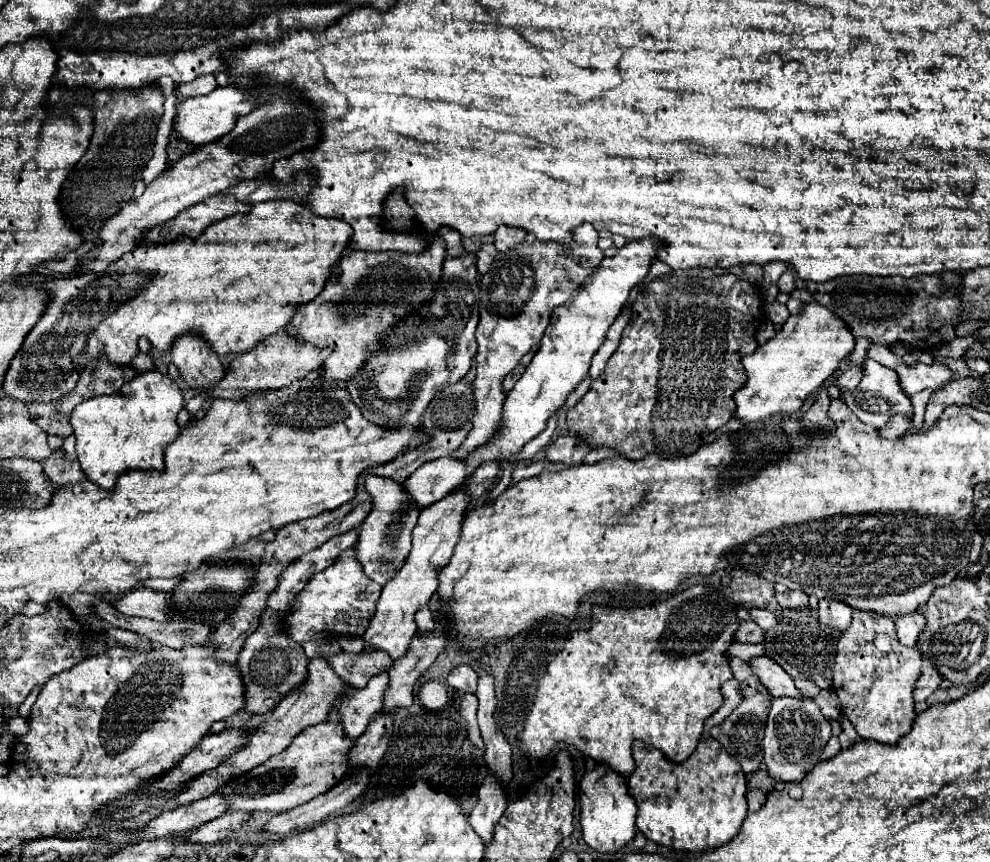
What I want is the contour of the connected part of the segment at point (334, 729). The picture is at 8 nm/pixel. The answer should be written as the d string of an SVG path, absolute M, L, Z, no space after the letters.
M330 720L318 726L308 726L298 736L294 736L292 744L266 760L264 764L256 766L252 772L230 780L218 788L218 796L228 800L230 810L242 812L288 812L300 804L306 804L314 796L330 790L336 782L340 782L346 772L346 754L352 748L352 740L344 734L340 722Z

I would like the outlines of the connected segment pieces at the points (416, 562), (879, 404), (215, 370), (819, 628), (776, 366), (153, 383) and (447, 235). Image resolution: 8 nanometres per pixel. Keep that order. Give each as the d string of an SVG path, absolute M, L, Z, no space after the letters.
M452 492L440 502L422 508L418 524L412 532L412 550L408 554L408 560L404 562L400 572L382 588L380 600L376 604L376 612L370 618L368 630L362 636L364 644L372 646L372 652L386 652L390 660L400 660L408 652L408 644L416 634L414 614L430 602L432 594L438 588L436 568L448 564L452 556L452 548L460 538L460 524L468 508L468 502L470 502L468 496Z
M866 358L864 364L864 376L862 382L856 390L842 390L842 400L848 404L848 408L868 426L872 428L886 428L892 420L892 416L902 414L902 416L912 416L914 408L906 392L900 388L900 382L896 380L896 372L892 372L888 366Z
M180 336L172 350L172 364L180 370L180 378L196 390L202 390L206 386L214 386L224 378L224 368L218 360L218 356L210 350L210 346L200 340L200 336Z
M782 608L780 614L776 614L778 626L772 630L766 630L766 652L772 660L778 660L780 666L794 678L804 676L808 680L814 680L820 688L832 686L832 660L836 650L836 640L842 632L828 632L822 624L818 624L816 610L800 608L800 610L786 610Z
M806 304L798 316L790 316L784 322L782 330L772 340L758 346L754 354L742 356L746 384L734 392L736 410L732 418L754 432L766 428L766 420L772 416L796 412L808 394L834 374L840 360L846 358L852 348L854 336L838 316L820 304Z
M156 370L140 372L116 394L94 396L78 404L72 410L70 424L74 426L76 454L88 480L108 490L128 470L162 470L166 446L180 436L176 416L182 408L182 390L166 374Z
M440 228L440 238L446 242L446 248L448 248L448 256L454 258L454 256L462 256L464 252L464 246L462 246L462 236L452 230L452 228Z

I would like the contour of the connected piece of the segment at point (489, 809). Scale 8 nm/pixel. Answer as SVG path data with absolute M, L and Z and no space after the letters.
M486 776L482 786L478 788L478 802L470 812L470 824L484 840L484 844L490 844L494 824L500 820L506 806L508 806L508 792L504 784L496 784L492 776Z

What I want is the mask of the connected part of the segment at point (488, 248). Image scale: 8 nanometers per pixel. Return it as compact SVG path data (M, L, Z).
M484 244L484 246L478 250L478 254L476 254L476 260L478 260L478 262L476 262L476 268L478 268L480 274L486 274L486 272L490 270L496 254L498 254L498 250L494 248L494 244Z

